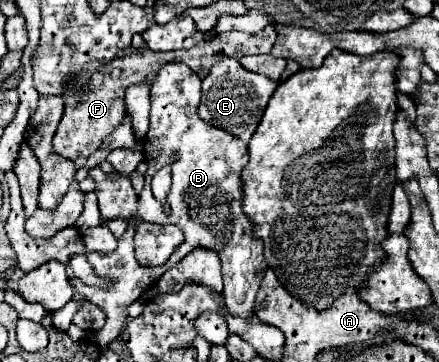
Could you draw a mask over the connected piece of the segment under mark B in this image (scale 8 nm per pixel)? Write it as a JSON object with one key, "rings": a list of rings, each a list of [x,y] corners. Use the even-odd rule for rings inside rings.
{"rings":[[[168,63],[160,69],[150,87],[150,129],[144,137],[148,163],[146,185],[138,201],[138,217],[148,223],[176,225],[184,231],[184,255],[194,247],[216,249],[224,265],[224,297],[232,315],[250,317],[260,281],[268,269],[262,241],[254,237],[254,223],[242,211],[242,171],[248,163],[248,147],[228,131],[212,127],[198,117],[200,77],[182,63]],[[162,167],[172,169],[172,189],[168,193],[170,215],[150,191],[150,181]]]}

